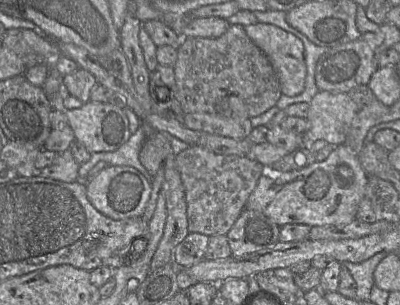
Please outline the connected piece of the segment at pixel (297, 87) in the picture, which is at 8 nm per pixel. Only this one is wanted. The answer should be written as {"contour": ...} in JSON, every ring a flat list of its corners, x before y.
{"contour":[[256,23,244,28,249,38,272,64,282,94,300,94,304,90,307,74,303,42,292,33,273,24]]}

